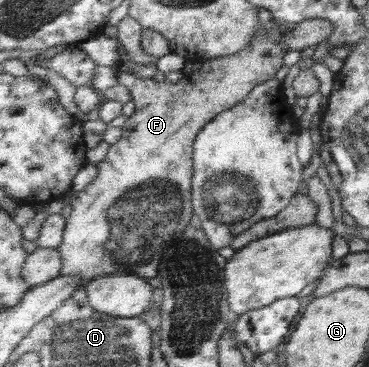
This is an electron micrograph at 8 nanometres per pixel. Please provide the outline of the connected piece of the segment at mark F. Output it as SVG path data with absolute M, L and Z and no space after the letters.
M274 21L262 23L249 45L240 52L229 57L208 59L198 71L184 74L177 83L162 80L160 76L143 79L120 70L119 84L131 90L135 112L124 122L122 138L116 144L109 145L105 159L97 163L97 177L84 190L77 191L71 202L73 211L67 220L62 245L57 249L62 255L60 277L78 276L82 278L81 287L108 274L136 274L146 279L158 277L158 266L164 250L170 246L170 238L174 238L174 234L184 234L194 216L192 158L196 137L218 114L242 102L255 86L272 80L278 74L284 66L284 54L287 52L281 40L292 25L295 24L280 22L279 26Z

